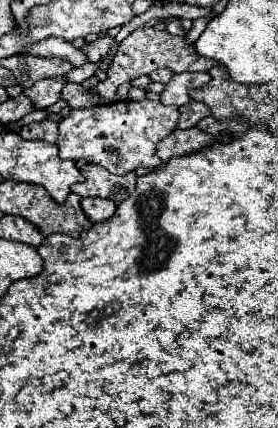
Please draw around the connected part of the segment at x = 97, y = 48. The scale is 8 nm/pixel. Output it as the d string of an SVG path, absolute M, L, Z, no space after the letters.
M106 35L106 37L100 37L100 39L92 41L92 43L86 43L86 45L82 47L82 51L88 53L88 55L90 55L90 61L96 63L96 61L102 61L102 59L108 55L108 51L110 51L112 45L114 45L114 37Z

